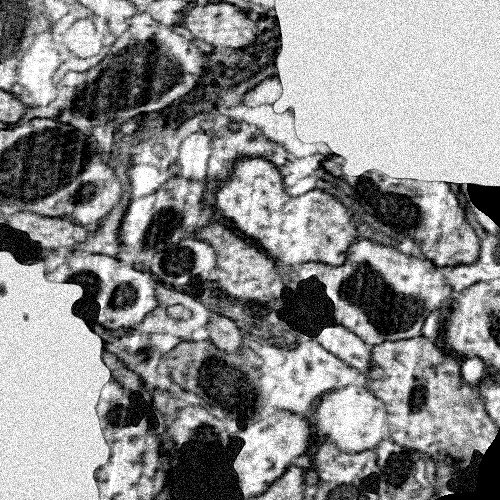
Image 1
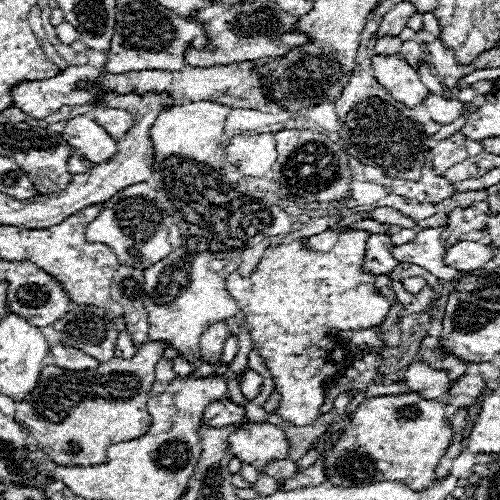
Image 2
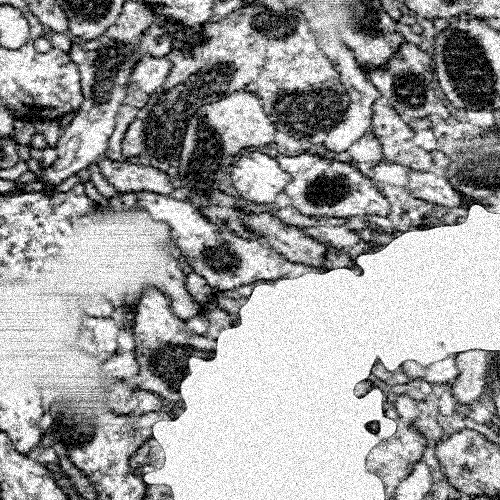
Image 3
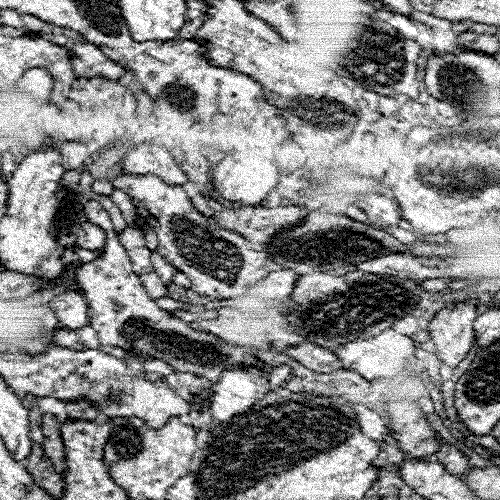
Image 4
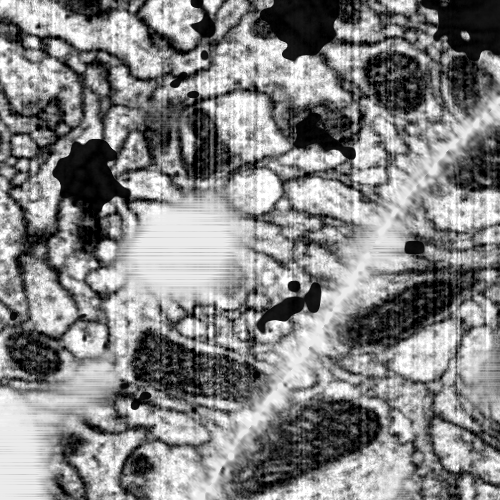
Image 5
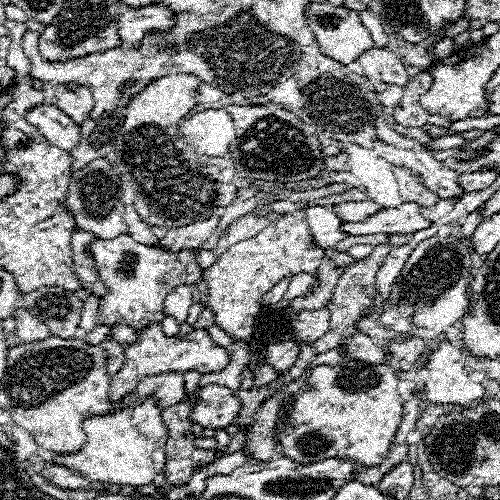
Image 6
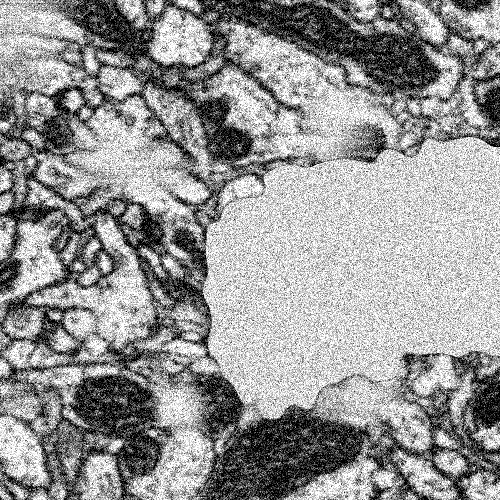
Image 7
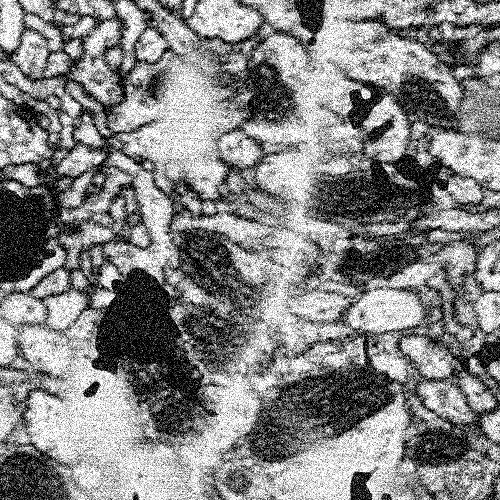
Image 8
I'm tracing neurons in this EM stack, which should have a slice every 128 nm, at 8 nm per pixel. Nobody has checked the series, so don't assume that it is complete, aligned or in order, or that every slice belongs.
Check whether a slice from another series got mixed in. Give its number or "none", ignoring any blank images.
1

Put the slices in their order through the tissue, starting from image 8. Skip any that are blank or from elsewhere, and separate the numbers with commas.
8, 7, 4, 5, 3, 6, 2

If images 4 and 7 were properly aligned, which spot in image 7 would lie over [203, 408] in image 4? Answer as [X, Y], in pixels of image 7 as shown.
[220, 422]

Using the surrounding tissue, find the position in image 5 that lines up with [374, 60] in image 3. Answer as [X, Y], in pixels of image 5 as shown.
[369, 66]

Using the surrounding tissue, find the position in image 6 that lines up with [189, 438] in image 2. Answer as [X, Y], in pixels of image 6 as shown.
[153, 411]

